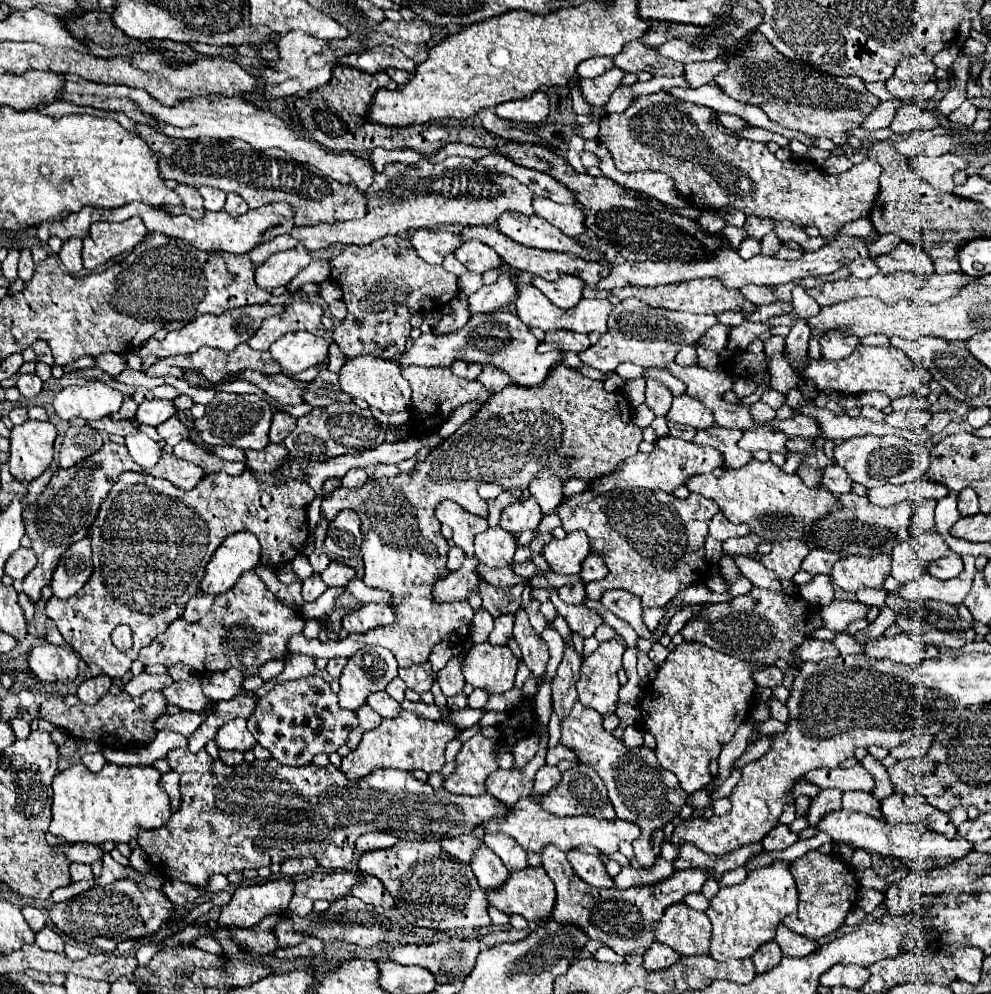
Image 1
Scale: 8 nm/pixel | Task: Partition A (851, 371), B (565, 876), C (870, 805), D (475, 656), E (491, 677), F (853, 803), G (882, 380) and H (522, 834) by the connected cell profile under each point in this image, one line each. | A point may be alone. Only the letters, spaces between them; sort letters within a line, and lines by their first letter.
A G
B
C F
D E
H

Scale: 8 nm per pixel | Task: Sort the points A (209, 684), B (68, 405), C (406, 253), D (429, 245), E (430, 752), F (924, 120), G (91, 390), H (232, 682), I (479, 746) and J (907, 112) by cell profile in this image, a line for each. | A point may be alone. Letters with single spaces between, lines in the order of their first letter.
A H
B G
C
D
E
F J
I

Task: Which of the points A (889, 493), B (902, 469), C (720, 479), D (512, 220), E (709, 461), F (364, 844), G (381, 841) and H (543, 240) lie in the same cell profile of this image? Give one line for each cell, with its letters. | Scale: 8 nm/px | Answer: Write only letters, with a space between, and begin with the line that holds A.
A
B
C
D H
E
F G

